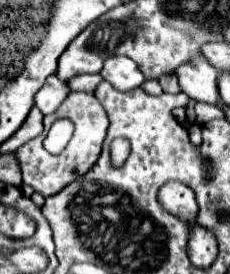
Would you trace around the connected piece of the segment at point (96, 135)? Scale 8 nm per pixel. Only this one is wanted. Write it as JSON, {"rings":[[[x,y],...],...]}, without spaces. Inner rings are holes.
{"rings":[[[70,93],[56,113],[44,117],[44,131],[36,139],[24,143],[16,151],[16,157],[18,157],[20,165],[22,165],[24,183],[30,185],[30,187],[34,187],[34,191],[38,191],[44,197],[60,193],[60,189],[64,189],[76,177],[82,177],[84,173],[88,173],[88,169],[98,161],[100,151],[102,151],[102,143],[104,143],[104,137],[106,137],[106,131],[108,131],[108,115],[106,115],[104,107],[100,105],[100,101],[92,93]],[[60,117],[72,119],[72,123],[74,123],[74,135],[72,135],[70,143],[66,145],[66,149],[62,153],[50,155],[42,147],[42,141],[44,141],[50,125],[56,119],[60,119]]]}

